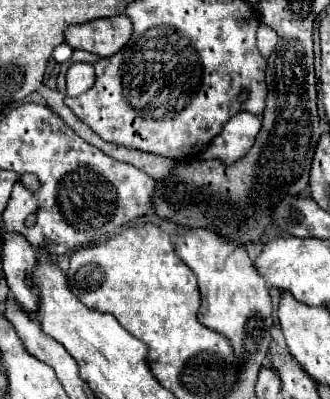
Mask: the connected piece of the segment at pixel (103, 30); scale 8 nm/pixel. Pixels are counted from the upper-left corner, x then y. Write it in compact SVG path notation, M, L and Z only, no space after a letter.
M128 16L100 18L86 24L76 24L64 30L66 44L74 50L86 50L98 56L116 54L132 36L132 22Z

